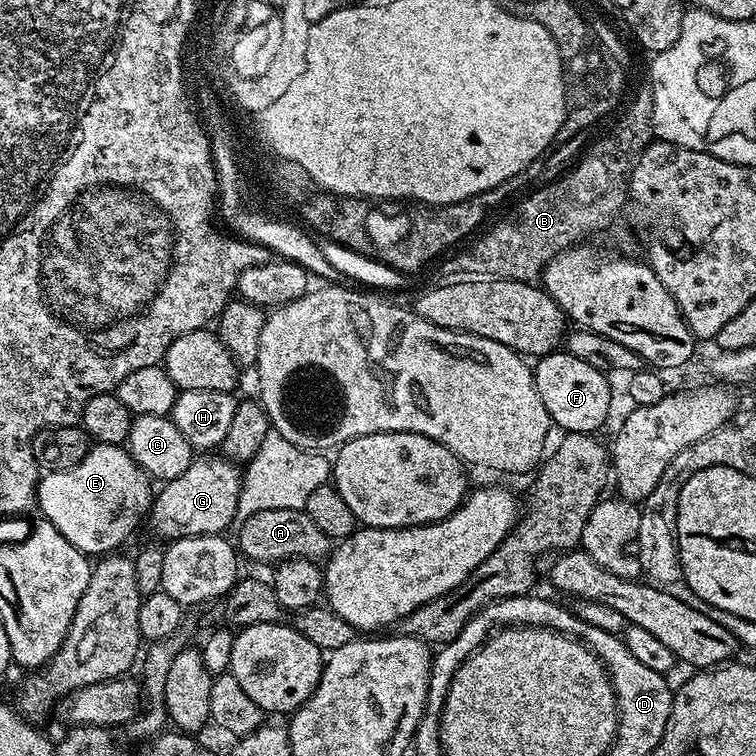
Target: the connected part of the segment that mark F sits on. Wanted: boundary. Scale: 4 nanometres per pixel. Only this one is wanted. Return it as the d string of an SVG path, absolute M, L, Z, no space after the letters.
M557 350L548 356L539 357L534 364L534 375L536 377L536 389L538 398L542 398L542 406L550 414L553 425L565 433L570 432L590 432L599 433L599 428L608 420L608 411L612 408L612 388L608 385L609 377L605 373L599 372L590 362L581 362L580 359L574 358L566 350Z

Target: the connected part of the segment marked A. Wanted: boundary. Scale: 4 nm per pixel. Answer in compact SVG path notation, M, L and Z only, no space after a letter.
M287 508L286 510L258 510L258 514L250 514L239 521L240 540L238 548L252 560L260 564L275 566L282 560L315 560L323 561L330 552L330 541L303 510Z

